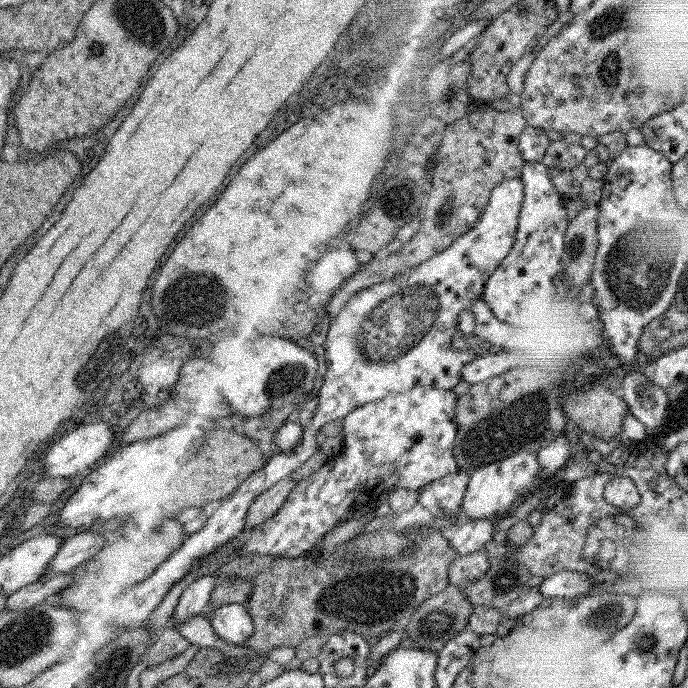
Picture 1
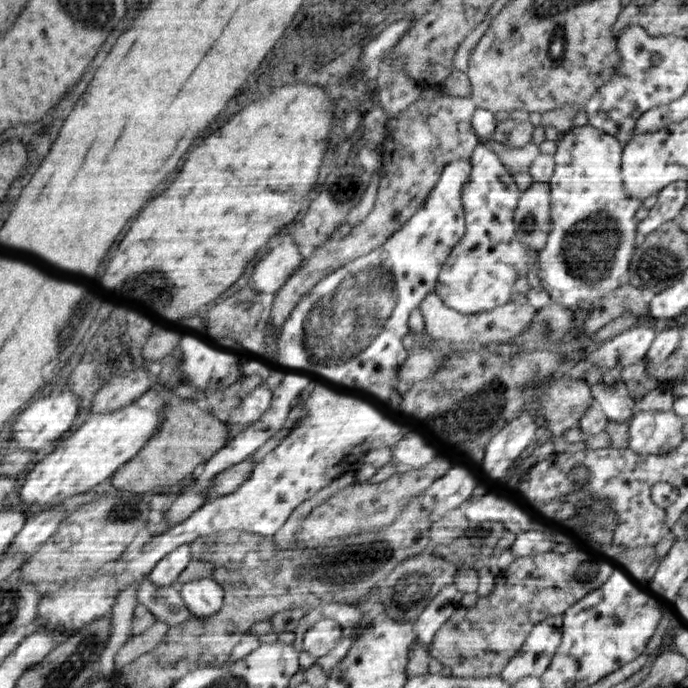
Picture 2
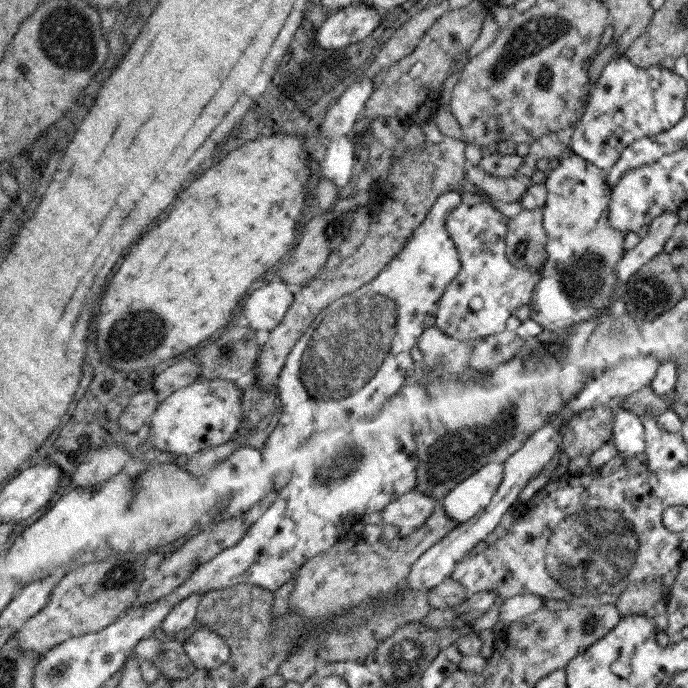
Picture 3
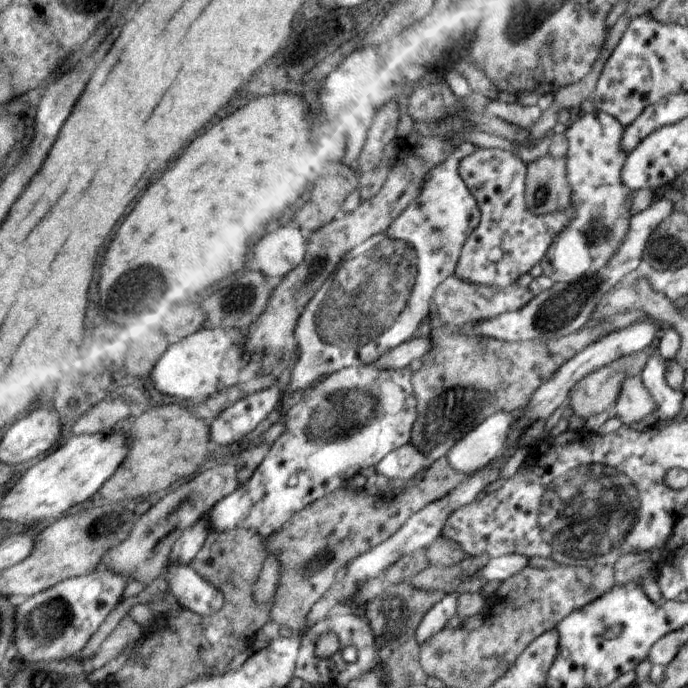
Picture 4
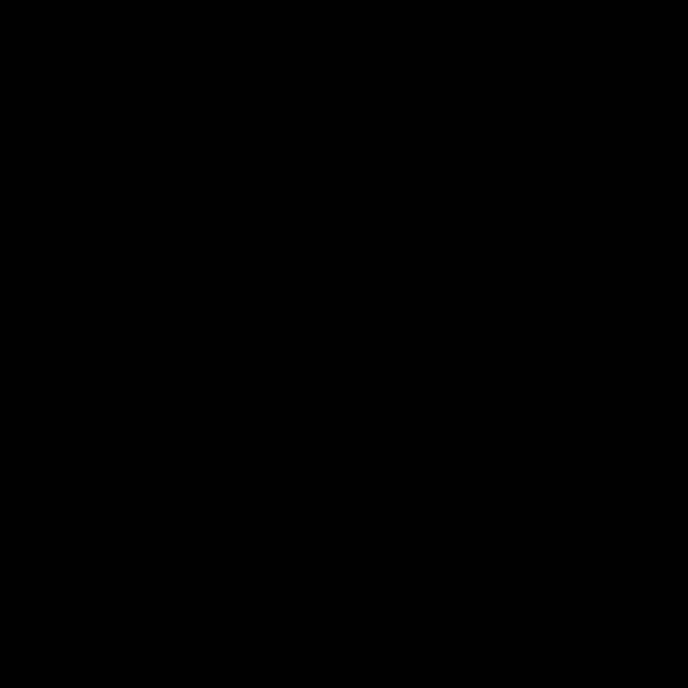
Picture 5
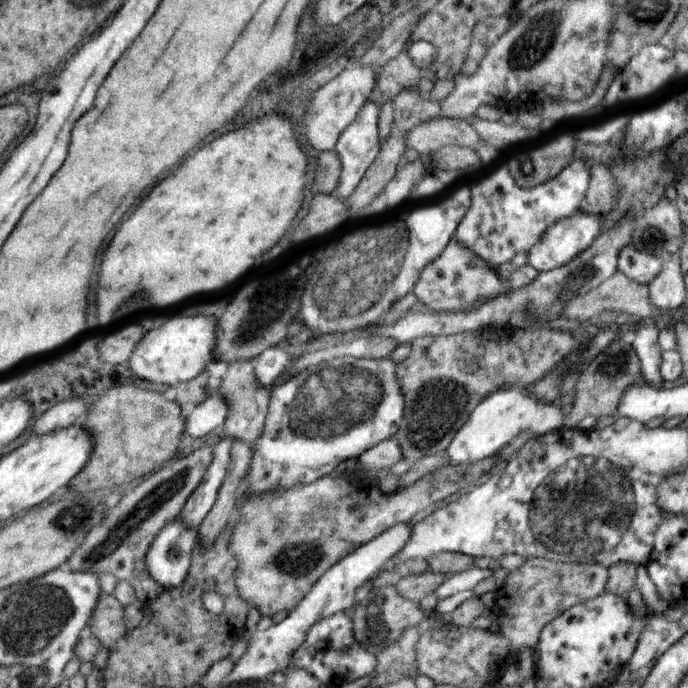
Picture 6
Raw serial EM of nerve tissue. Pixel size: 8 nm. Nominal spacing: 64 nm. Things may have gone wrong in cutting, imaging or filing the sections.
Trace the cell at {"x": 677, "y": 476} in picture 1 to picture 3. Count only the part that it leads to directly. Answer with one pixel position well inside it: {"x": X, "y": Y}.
{"x": 666, "y": 452}

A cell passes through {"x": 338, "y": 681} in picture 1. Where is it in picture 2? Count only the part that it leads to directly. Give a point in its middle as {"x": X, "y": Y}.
{"x": 348, "y": 616}

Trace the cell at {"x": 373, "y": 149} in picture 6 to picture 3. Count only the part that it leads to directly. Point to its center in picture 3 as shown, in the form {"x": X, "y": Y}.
{"x": 339, "y": 164}

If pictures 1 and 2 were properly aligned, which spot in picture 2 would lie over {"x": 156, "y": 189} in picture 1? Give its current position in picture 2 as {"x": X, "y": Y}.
{"x": 106, "y": 181}

